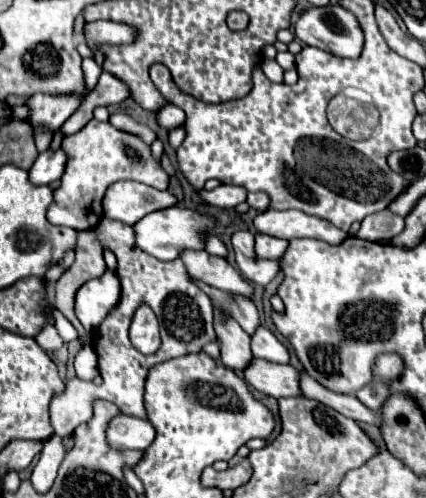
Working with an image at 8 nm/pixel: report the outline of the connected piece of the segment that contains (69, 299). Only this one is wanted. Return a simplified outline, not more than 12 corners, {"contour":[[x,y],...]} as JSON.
{"contour":[[96,231],[78,233],[76,259],[54,285],[52,301],[76,327],[90,337],[74,315],[74,293],[106,269]]}

